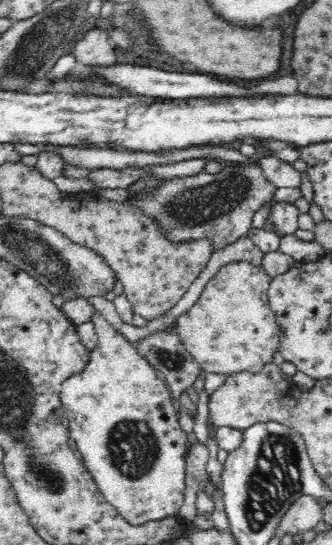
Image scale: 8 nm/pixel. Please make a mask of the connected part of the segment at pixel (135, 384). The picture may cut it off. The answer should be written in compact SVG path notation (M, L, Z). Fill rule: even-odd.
M96 310L93 319L91 320L94 325L99 344L95 350L90 351L90 360L87 366L79 373L75 373L71 378L67 378L61 386L60 392L60 406L64 411L65 422L69 430L69 436L75 440L77 444L77 453L81 454L81 458L85 460L85 468L89 470L89 473L93 475L93 481L95 486L99 487L100 494L103 498L111 503L111 506L115 507L121 516L129 523L133 525L145 524L145 522L156 521L165 519L169 516L173 516L173 512L177 512L182 507L185 500L185 488L186 488L186 455L188 454L187 434L179 426L179 416L177 408L173 408L173 394L170 393L168 386L165 386L163 380L157 378L155 370L149 365L149 362L139 354L135 349L134 344L129 342L127 338L124 338L113 326L107 322L103 316Z

